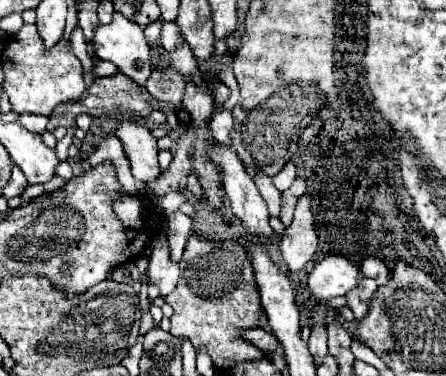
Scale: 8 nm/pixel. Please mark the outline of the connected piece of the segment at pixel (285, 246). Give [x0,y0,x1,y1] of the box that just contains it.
[280,196,318,272]

